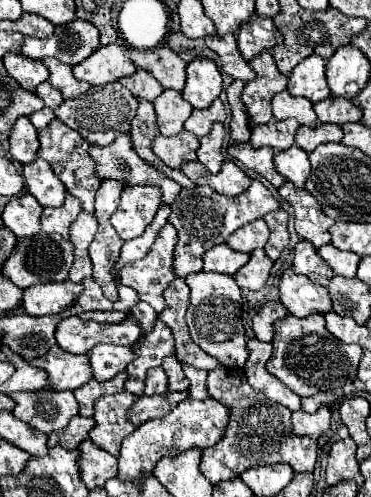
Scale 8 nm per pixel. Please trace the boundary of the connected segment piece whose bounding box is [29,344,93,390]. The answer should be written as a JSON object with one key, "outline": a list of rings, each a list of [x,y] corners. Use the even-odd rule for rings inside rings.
{"outline":[[[57,344],[45,356],[29,360],[29,364],[47,370],[49,388],[53,388],[53,390],[77,390],[93,378],[87,356],[69,354],[63,348],[59,348]]]}

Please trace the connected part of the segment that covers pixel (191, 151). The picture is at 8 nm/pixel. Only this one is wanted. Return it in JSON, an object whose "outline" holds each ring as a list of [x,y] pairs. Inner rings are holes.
{"outline":[[[187,130],[177,136],[157,136],[153,140],[153,154],[167,166],[179,168],[183,162],[195,160],[199,138]]]}

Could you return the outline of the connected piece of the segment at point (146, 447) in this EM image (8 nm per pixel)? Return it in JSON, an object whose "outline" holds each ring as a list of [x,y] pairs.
{"outline":[[[187,398],[179,402],[175,408],[171,408],[171,412],[167,412],[167,416],[141,424],[131,436],[127,436],[127,440],[123,440],[119,454],[119,478],[133,480],[139,478],[141,472],[153,472],[157,460],[161,460],[163,454],[171,458],[171,448],[189,450],[193,446],[197,448],[213,446],[223,436],[227,420],[229,420],[229,408],[213,398],[201,402]]]}

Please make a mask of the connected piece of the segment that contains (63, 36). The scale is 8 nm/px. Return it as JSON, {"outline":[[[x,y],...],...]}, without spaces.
{"outline":[[[81,18],[69,24],[55,26],[51,38],[25,38],[21,54],[33,60],[57,58],[63,64],[75,66],[99,48],[99,30]]]}

